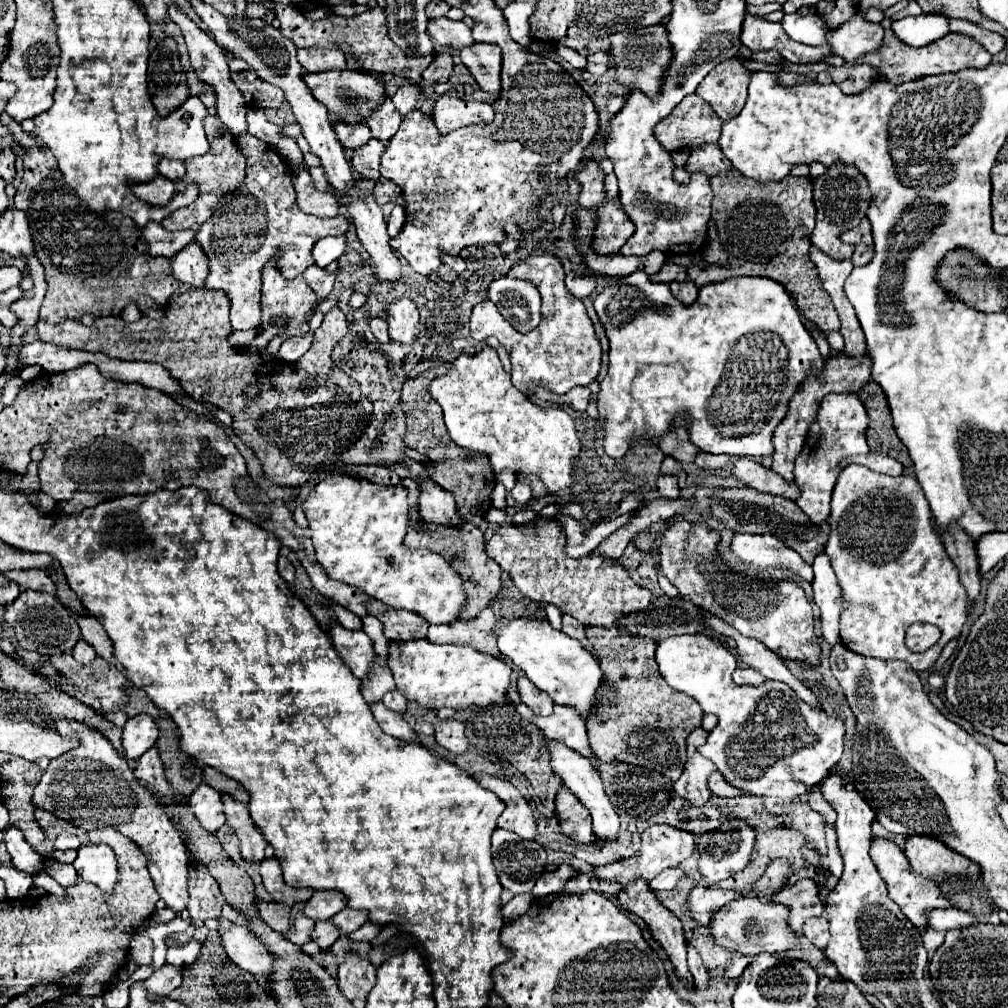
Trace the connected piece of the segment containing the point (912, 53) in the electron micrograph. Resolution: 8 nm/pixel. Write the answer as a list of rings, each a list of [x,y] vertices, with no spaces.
[[[886,30],[882,46],[876,52],[870,52],[864,58],[860,58],[860,62],[874,66],[892,84],[902,84],[902,82],[910,82],[910,80],[916,80],[916,78],[928,76],[928,74],[958,72],[964,68],[986,68],[992,62],[992,56],[988,54],[988,50],[984,50],[982,44],[978,44],[976,40],[972,40],[964,34],[950,32],[944,38],[940,38],[940,42],[932,42],[932,44],[916,50],[916,48],[900,42],[900,38],[896,38],[896,34],[892,34],[892,30]]]

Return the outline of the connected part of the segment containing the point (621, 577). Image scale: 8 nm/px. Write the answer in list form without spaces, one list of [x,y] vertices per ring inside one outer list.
[[[536,518],[530,526],[514,526],[514,524],[500,526],[498,532],[486,542],[486,552],[488,552],[488,556],[492,556],[492,560],[496,560],[500,564],[502,570],[508,572],[514,586],[526,598],[540,602],[540,604],[544,604],[544,602],[554,604],[564,614],[574,616],[584,626],[612,628],[612,626],[616,626],[616,622],[620,622],[620,618],[624,618],[624,614],[632,614],[632,612],[648,608],[650,598],[652,598],[650,590],[638,586],[618,562],[604,562],[604,560],[600,560],[600,556],[584,556],[584,558],[576,558],[576,560],[566,558],[562,552],[564,540],[566,540],[564,532],[556,520]]]

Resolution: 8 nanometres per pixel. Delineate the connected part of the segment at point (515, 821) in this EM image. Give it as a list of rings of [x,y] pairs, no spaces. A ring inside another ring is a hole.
[[[474,774],[474,778],[480,786],[484,786],[486,790],[492,790],[500,800],[504,800],[506,808],[498,818],[498,826],[518,834],[520,838],[536,840],[538,824],[528,800],[520,794],[520,790],[512,786],[508,780],[502,780],[490,774]]]

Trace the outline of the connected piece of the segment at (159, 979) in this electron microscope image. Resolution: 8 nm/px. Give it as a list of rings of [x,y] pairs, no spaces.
[[[166,964],[156,970],[150,978],[142,980],[142,984],[146,990],[156,990],[158,996],[170,996],[182,984],[182,972],[180,968],[172,968]]]

